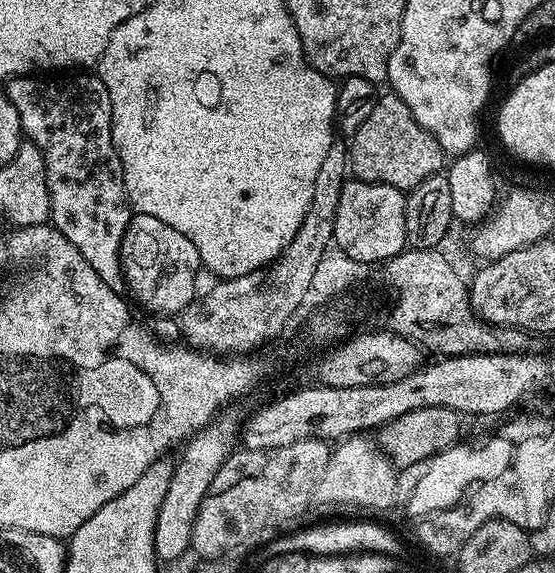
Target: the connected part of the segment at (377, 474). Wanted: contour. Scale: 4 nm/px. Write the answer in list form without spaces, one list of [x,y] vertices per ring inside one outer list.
[[[365,434],[346,436],[332,449],[327,470],[315,486],[311,505],[315,513],[322,512],[325,518],[357,518],[362,514],[385,512],[397,500],[397,475],[399,469],[384,452],[376,439],[368,440]]]

